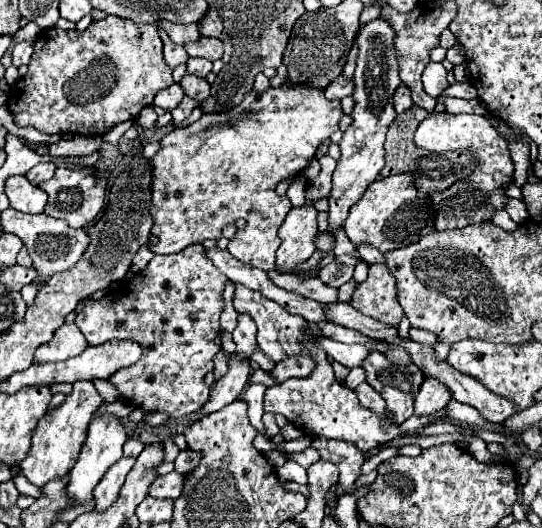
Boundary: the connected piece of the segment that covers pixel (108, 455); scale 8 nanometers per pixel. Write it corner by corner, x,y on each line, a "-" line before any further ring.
97,417
89,423
87,439
83,443
83,449
79,453
75,467
69,473
69,483
65,487
67,499
73,507
87,505
87,503
93,501
93,489
97,487
101,477
107,473
107,469
115,461
119,461
119,457
123,457
123,443
125,441
127,441
127,433
125,433
125,429
123,429
123,425
119,423
117,417

